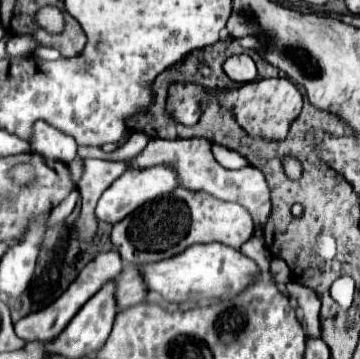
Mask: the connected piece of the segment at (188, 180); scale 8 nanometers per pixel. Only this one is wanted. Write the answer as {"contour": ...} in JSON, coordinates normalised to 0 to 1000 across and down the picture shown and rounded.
{"contour":[[[419,384],[406,412],[389,423],[389,468],[417,468],[433,457],[472,457],[494,474],[500,513],[528,529],[567,529],[611,557],[661,563],[672,568],[694,596],[717,635],[728,635],[750,602],[750,529],[739,524],[733,485],[706,462],[678,462],[667,474],[628,474],[617,468],[583,418],[589,396],[572,384],[528,384],[483,390]]]}

